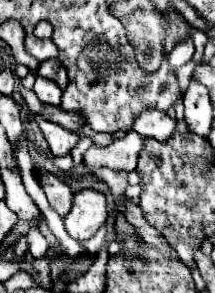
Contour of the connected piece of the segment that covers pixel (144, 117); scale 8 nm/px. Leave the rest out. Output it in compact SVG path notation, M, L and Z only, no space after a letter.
M141 110L131 128L137 134L143 134L145 138L165 142L167 138L171 138L171 132L175 130L175 120L161 110Z

